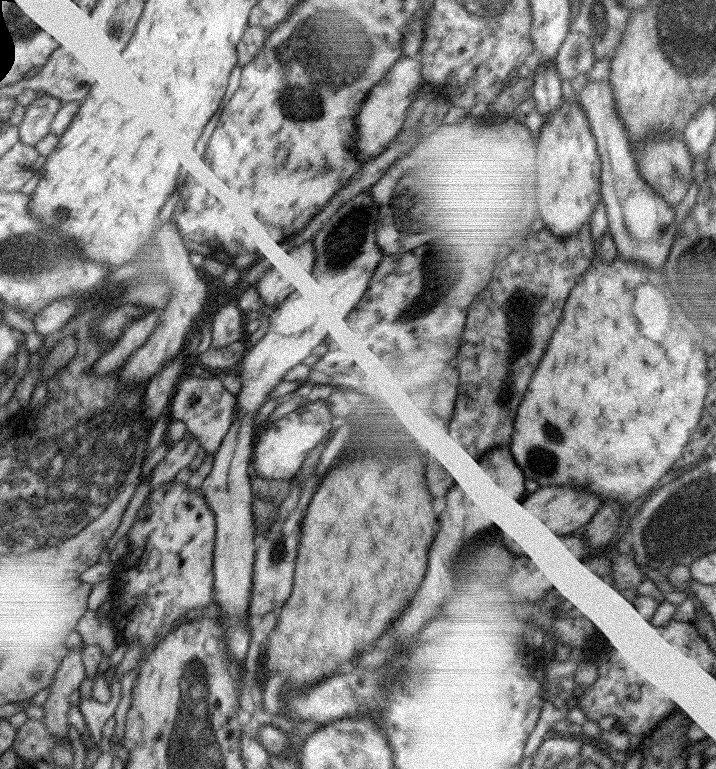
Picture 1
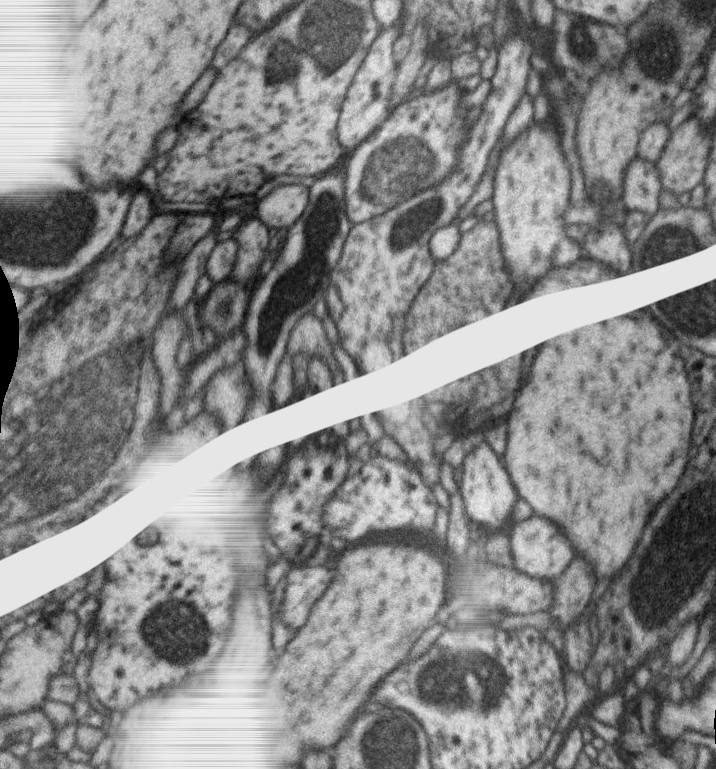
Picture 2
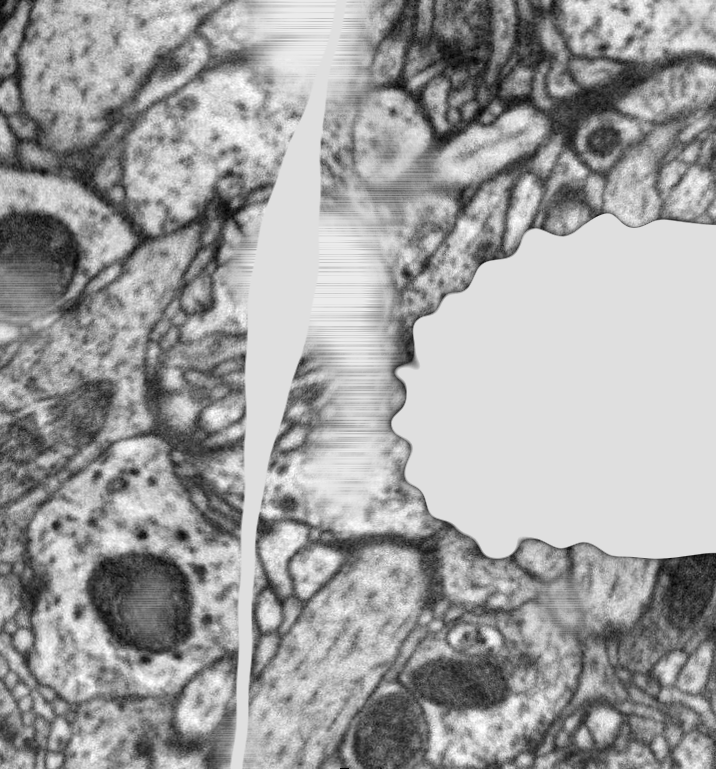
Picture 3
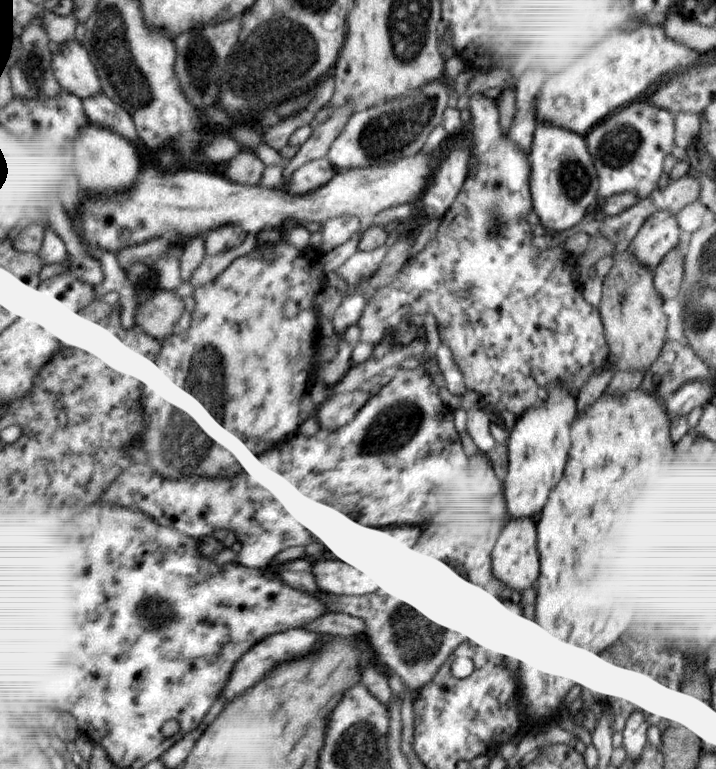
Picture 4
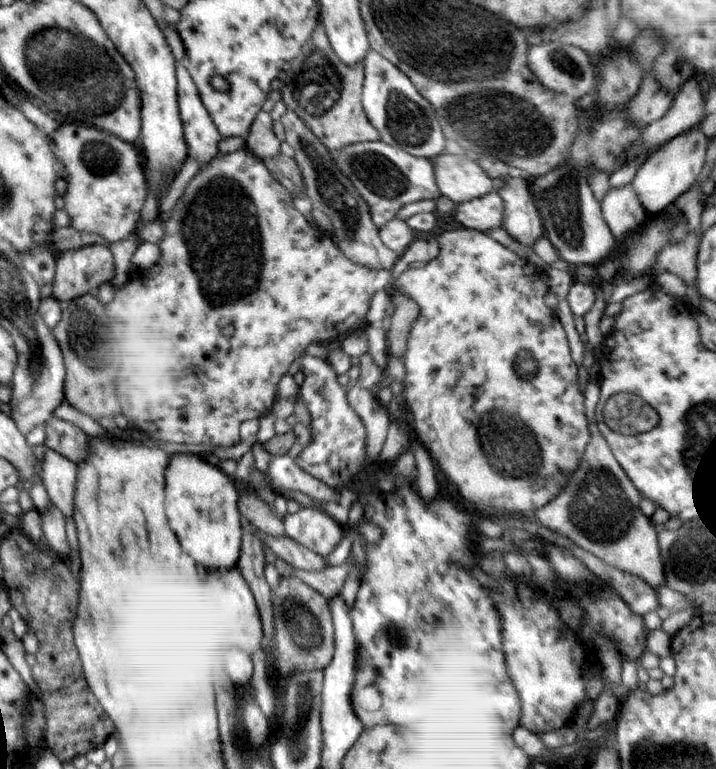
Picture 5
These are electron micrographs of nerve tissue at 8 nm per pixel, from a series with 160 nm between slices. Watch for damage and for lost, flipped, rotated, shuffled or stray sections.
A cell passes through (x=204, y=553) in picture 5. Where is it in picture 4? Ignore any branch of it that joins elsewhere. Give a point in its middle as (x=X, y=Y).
(x=537, y=451)

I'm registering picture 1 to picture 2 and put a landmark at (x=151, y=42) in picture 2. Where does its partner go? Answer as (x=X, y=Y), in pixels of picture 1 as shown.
(x=178, y=55)

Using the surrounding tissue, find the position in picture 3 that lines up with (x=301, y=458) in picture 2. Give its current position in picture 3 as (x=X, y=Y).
(x=307, y=435)

